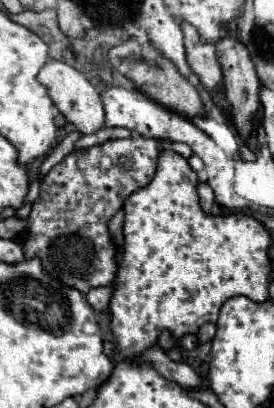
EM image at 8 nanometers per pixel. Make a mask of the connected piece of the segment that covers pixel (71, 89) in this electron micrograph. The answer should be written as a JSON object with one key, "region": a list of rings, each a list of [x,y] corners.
{"region":[[[50,60],[46,62],[46,66],[40,70],[38,80],[48,86],[50,90],[50,98],[56,104],[56,108],[66,116],[68,122],[72,122],[82,134],[94,134],[96,130],[100,130],[104,126],[104,108],[102,108],[102,100],[100,94],[96,92],[96,88],[88,82],[88,78],[78,72],[76,68],[58,62],[58,60]]]}

